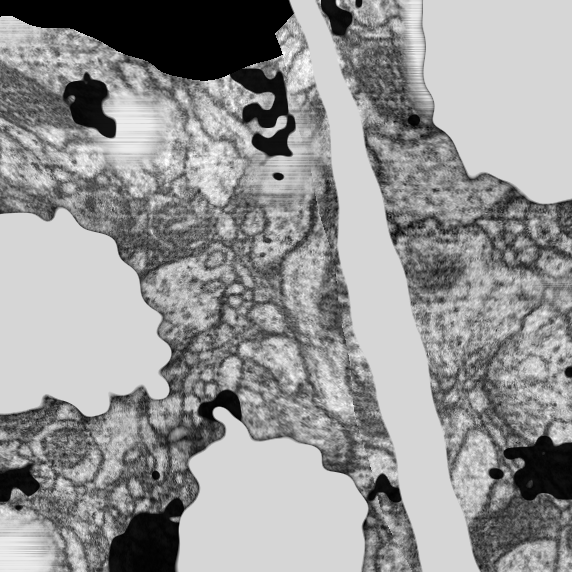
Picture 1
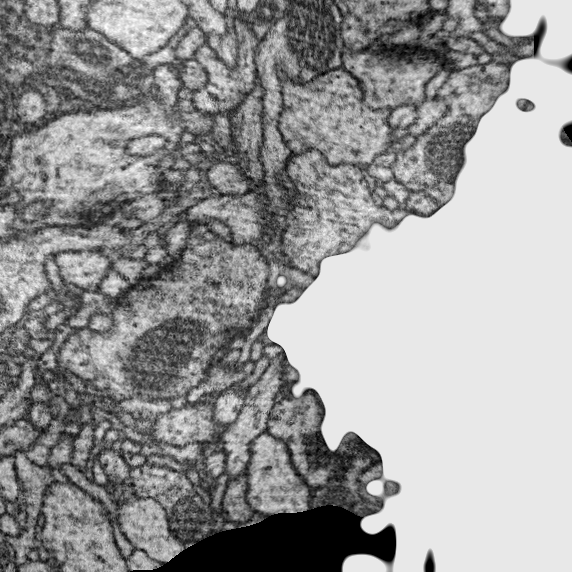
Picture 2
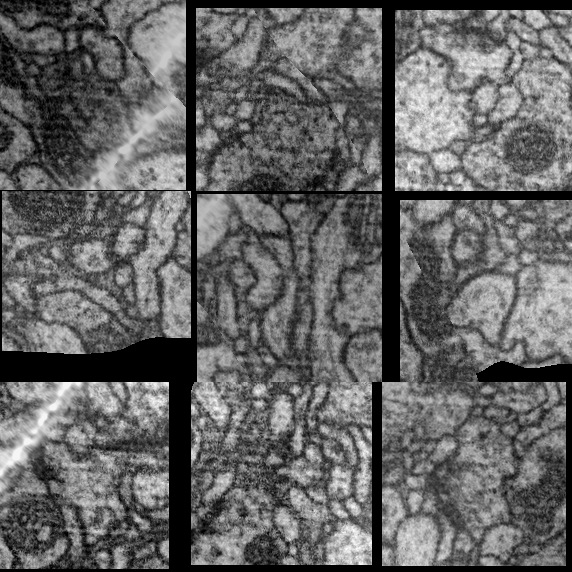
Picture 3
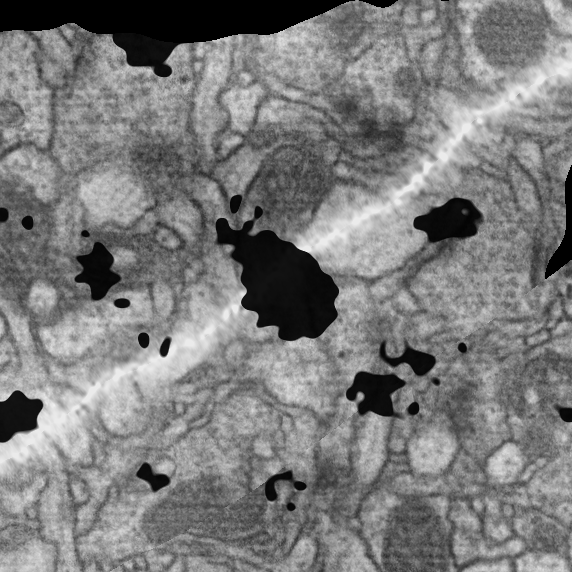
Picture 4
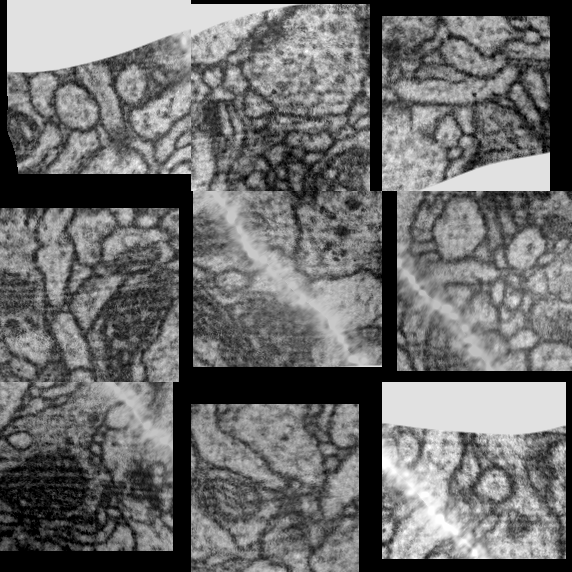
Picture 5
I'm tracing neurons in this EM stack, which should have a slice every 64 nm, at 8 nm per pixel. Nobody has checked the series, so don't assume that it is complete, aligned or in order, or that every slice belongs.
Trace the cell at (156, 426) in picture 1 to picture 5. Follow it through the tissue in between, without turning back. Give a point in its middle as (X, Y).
(352, 419)

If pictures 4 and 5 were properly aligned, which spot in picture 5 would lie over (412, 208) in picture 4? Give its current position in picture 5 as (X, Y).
(424, 154)

